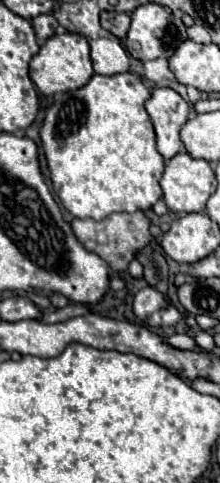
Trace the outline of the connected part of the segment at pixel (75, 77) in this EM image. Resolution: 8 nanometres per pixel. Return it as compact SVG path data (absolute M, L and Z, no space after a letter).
M78 33L52 35L30 61L30 79L36 83L36 87L44 95L54 95L60 91L74 91L86 85L92 75L94 75L94 69L92 69L92 59L90 59L90 43L84 35L78 35Z

